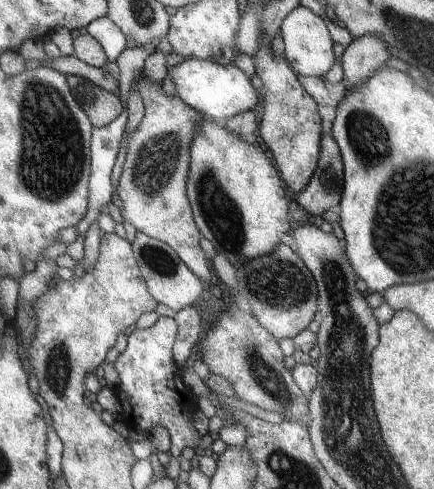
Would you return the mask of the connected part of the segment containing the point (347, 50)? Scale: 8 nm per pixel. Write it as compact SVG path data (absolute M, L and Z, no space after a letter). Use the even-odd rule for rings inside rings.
M361 35L340 49L340 63L343 67L343 80L339 85L344 91L361 87L373 73L377 73L391 53L377 35Z

